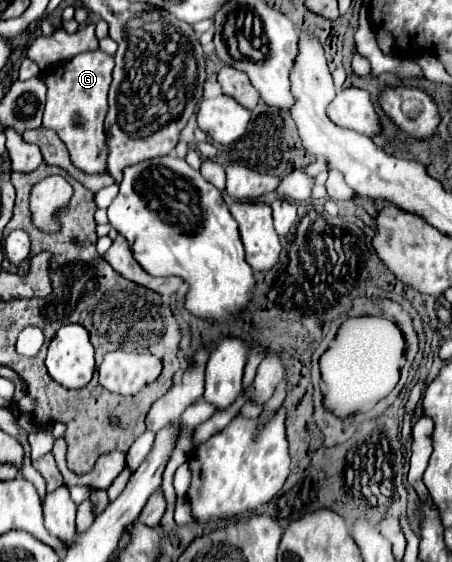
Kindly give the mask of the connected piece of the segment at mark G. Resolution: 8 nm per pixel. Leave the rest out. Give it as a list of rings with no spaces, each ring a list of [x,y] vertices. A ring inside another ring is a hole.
[[[86,51],[64,65],[52,69],[44,83],[48,87],[46,93],[46,111],[44,111],[44,127],[58,133],[58,137],[66,143],[70,151],[72,163],[84,163],[84,169],[96,169],[92,173],[102,173],[106,169],[106,131],[104,117],[108,111],[108,87],[112,81],[114,59],[104,51]]]

